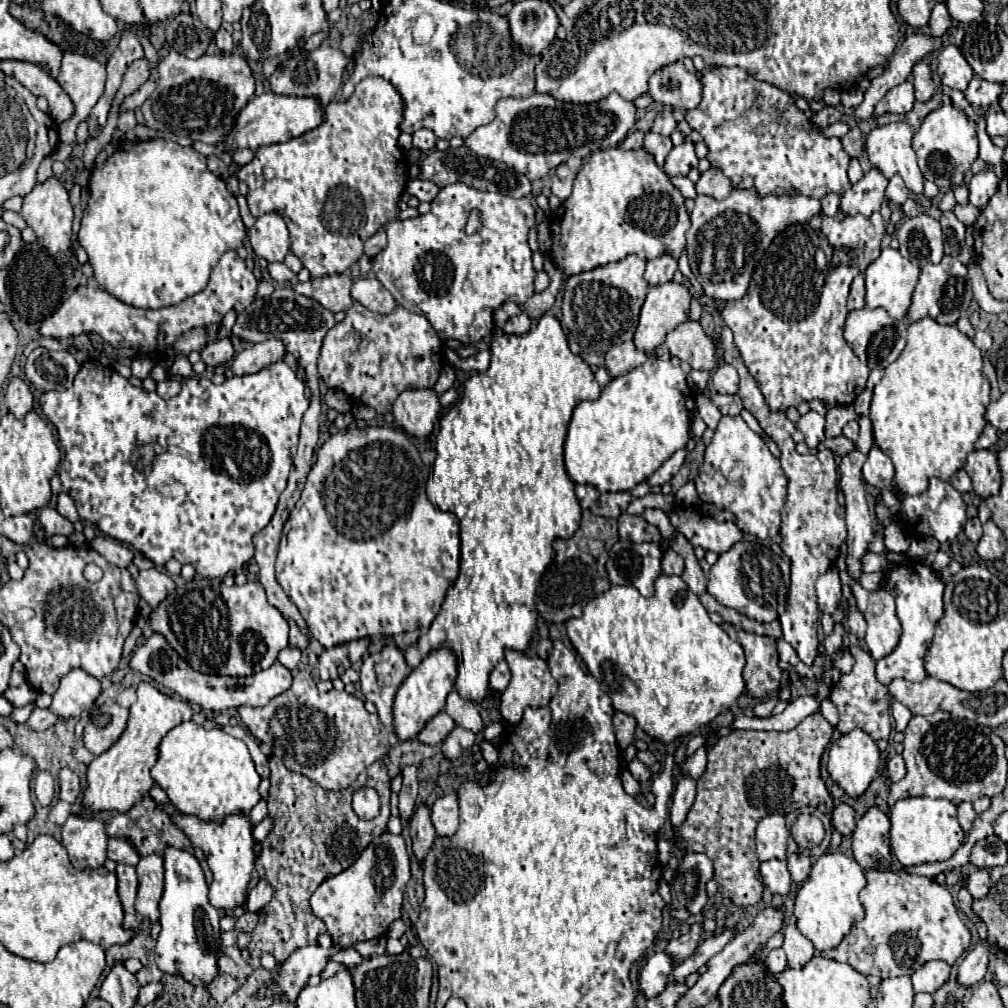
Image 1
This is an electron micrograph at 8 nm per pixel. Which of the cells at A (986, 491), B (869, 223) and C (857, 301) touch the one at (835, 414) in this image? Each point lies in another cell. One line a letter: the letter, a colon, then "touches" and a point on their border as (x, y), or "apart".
A: apart
B: touches (840, 404)
C: apart

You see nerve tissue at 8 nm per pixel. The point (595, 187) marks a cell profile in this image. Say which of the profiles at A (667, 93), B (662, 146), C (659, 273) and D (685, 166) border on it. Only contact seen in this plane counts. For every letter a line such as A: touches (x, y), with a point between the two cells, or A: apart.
A: apart
B: touches (653, 157)
C: touches (662, 254)
D: touches (665, 172)

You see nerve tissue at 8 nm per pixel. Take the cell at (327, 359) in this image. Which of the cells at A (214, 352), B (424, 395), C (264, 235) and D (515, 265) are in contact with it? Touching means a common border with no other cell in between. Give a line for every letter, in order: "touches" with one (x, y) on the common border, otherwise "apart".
A: apart
B: touches (407, 388)
C: apart
D: touches (428, 322)

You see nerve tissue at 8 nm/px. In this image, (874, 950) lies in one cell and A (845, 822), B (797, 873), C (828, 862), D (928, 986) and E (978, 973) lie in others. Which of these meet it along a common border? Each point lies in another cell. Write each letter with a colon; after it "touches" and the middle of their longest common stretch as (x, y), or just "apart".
A: apart
B: apart
C: touches (855, 922)
D: touches (931, 960)
E: touches (963, 954)

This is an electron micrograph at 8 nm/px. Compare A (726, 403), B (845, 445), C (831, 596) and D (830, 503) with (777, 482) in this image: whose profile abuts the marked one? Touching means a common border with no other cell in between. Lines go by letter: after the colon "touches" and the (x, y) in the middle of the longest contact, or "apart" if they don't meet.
A: touches (730, 415)
B: apart
C: apart
D: touches (786, 493)

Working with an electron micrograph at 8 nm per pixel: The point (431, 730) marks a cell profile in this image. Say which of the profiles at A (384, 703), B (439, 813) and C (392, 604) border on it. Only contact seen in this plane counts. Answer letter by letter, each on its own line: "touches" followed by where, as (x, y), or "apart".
A: apart
B: apart
C: apart

